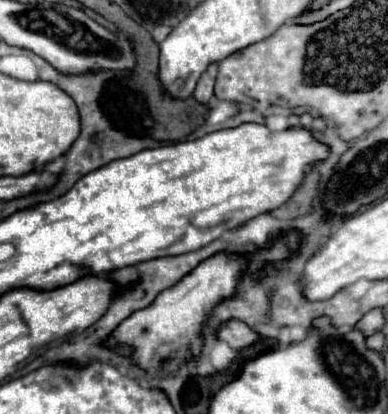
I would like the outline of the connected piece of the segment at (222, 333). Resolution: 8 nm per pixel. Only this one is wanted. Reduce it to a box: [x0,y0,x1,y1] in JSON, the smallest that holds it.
[216,319,258,349]

